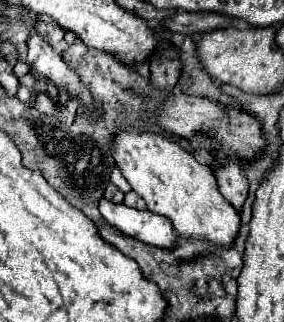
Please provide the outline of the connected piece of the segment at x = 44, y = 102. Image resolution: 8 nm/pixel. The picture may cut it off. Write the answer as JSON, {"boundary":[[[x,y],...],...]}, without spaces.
{"boundary":[[[44,91],[36,95],[34,107],[36,107],[38,111],[42,111],[42,113],[50,113],[50,115],[54,115],[54,113],[56,113],[56,105],[54,105],[54,103],[52,103],[52,99],[48,97],[48,93],[44,93]]]}

